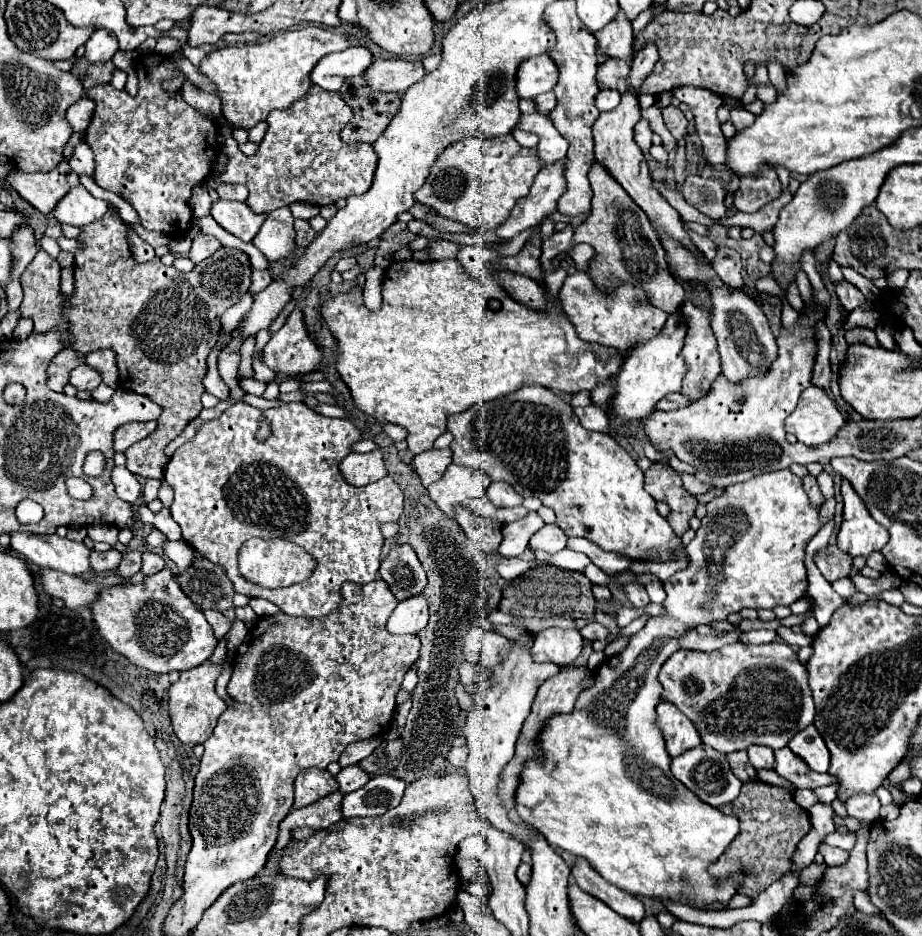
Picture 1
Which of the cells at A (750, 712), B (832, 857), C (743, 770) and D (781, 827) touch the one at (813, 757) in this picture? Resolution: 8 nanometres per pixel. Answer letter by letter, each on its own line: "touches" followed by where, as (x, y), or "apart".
A: touches (797, 733)
B: apart
C: apart
D: apart

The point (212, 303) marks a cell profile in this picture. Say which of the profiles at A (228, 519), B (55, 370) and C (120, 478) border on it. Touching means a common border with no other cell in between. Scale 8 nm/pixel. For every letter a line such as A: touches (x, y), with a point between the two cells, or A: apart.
A: touches (165, 467)
B: touches (75, 352)
C: touches (132, 472)

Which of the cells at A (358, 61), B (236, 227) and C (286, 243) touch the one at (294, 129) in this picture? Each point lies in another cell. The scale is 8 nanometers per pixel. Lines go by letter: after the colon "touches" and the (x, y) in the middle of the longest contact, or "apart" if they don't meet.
A: touches (323, 89)
B: touches (253, 209)
C: touches (277, 208)

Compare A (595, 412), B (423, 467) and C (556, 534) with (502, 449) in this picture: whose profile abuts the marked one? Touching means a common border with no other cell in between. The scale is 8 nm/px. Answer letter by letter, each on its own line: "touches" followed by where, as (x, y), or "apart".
A: touches (587, 428)
B: touches (451, 453)
C: touches (561, 529)

